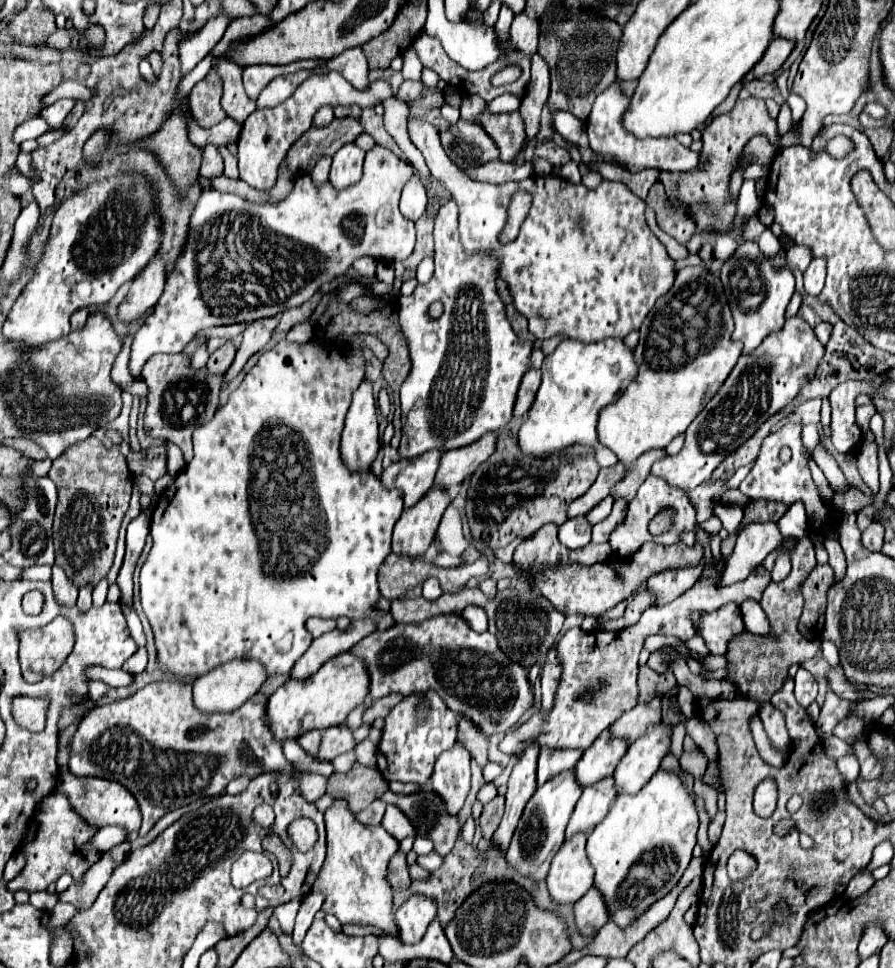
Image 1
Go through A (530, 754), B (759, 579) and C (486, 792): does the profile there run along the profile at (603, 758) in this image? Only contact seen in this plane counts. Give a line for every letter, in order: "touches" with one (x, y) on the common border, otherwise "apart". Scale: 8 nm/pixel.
A: apart
B: touches (596, 738)
C: apart

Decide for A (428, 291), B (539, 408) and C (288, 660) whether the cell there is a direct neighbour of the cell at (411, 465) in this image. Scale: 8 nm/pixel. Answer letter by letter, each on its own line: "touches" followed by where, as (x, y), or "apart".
A: touches (423, 453)
B: apart
C: touches (393, 487)

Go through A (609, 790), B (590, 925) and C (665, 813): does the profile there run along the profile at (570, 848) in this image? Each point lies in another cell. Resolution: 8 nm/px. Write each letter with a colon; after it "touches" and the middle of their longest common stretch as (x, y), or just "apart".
A: touches (577, 832)
B: touches (583, 895)
C: touches (589, 859)

